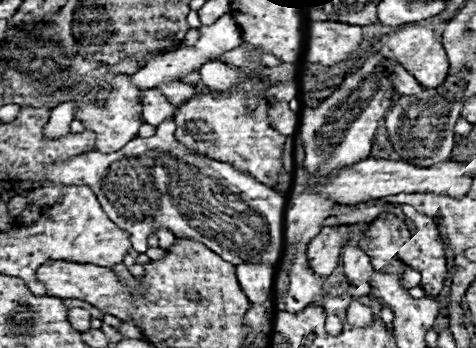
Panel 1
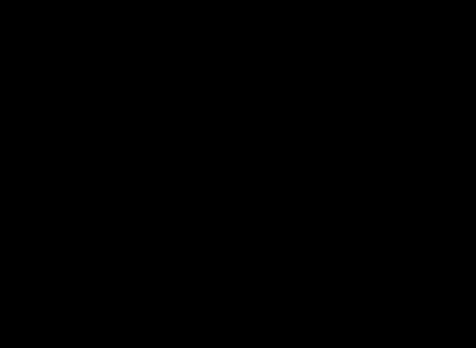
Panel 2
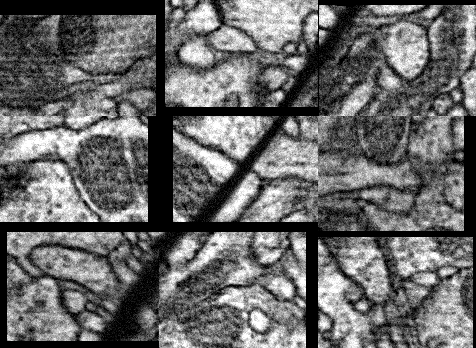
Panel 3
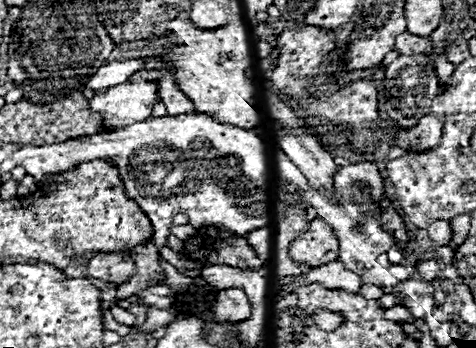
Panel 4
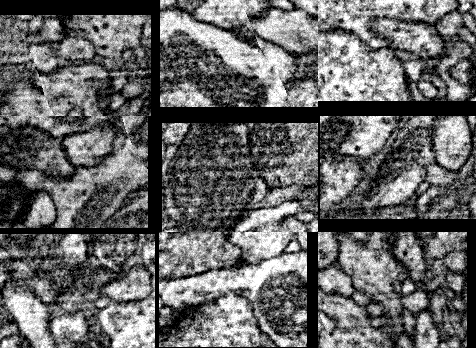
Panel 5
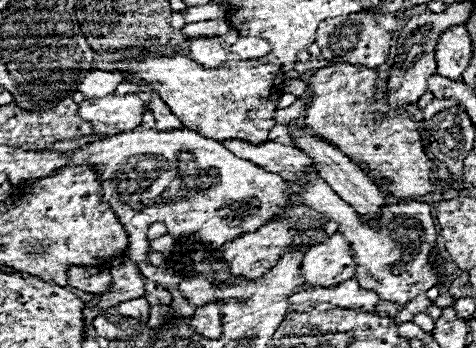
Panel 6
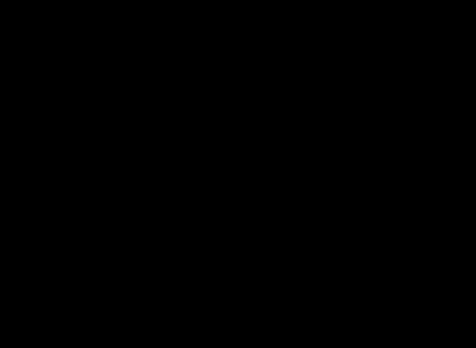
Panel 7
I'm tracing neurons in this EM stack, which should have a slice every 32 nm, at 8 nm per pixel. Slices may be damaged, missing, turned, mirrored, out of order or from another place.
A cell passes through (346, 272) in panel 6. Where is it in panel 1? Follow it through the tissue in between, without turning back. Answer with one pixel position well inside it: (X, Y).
(325, 252)

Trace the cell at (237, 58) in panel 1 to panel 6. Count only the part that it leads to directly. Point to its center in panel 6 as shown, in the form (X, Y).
(245, 48)

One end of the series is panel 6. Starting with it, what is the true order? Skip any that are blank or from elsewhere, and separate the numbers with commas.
6, 4, 5, 3, 1

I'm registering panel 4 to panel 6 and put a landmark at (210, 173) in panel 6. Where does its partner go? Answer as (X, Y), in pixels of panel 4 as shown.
(231, 161)

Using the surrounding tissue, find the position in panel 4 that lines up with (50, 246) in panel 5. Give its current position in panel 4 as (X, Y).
(336, 100)

